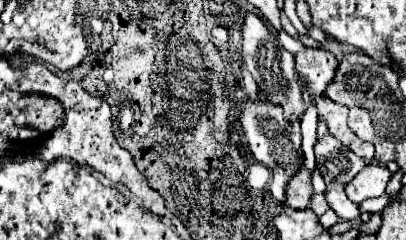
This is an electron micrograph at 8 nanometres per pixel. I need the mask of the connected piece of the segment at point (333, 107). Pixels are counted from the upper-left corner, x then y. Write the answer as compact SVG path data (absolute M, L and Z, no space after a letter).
M319 94L319 98L313 98L317 106L317 118L323 120L329 128L329 134L335 136L343 146L347 146L351 152L359 154L367 162L373 160L373 146L369 142L361 142L347 126L347 106L331 102L327 96Z

